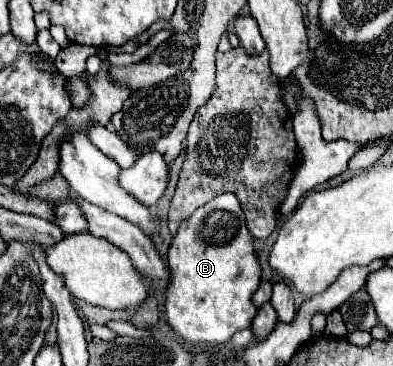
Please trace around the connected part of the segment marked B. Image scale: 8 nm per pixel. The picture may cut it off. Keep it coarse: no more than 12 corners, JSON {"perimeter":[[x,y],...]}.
{"perimeter":[[235,194],[183,220],[167,324],[223,344],[251,326],[261,268]]}

